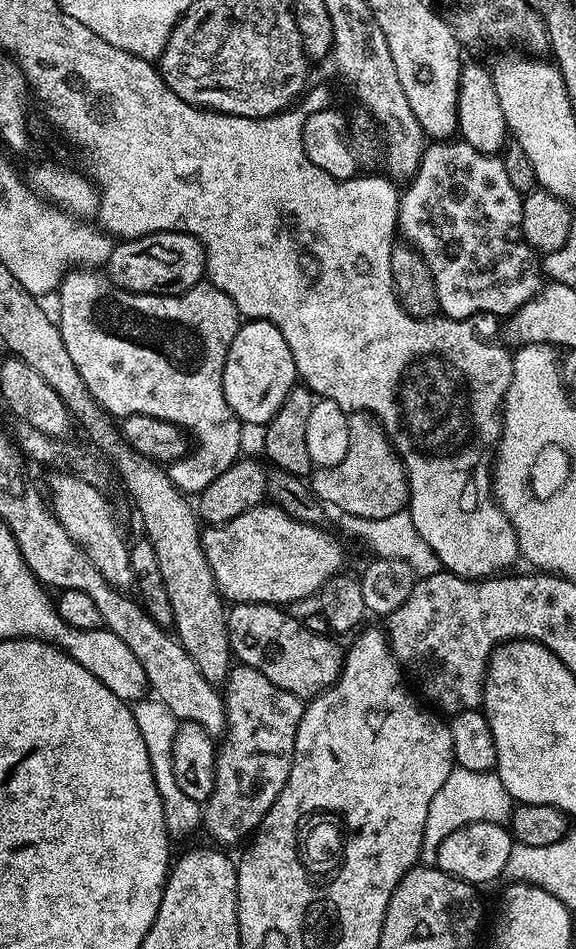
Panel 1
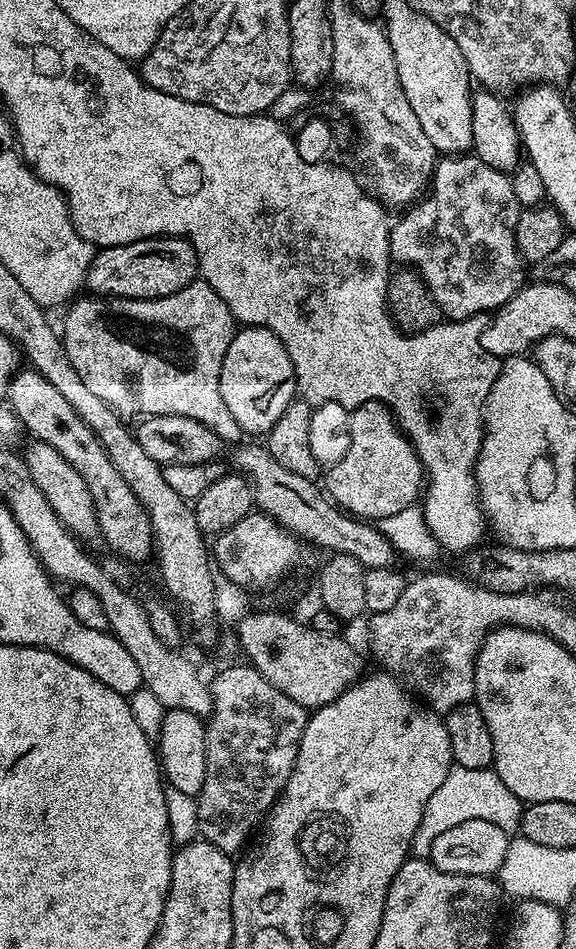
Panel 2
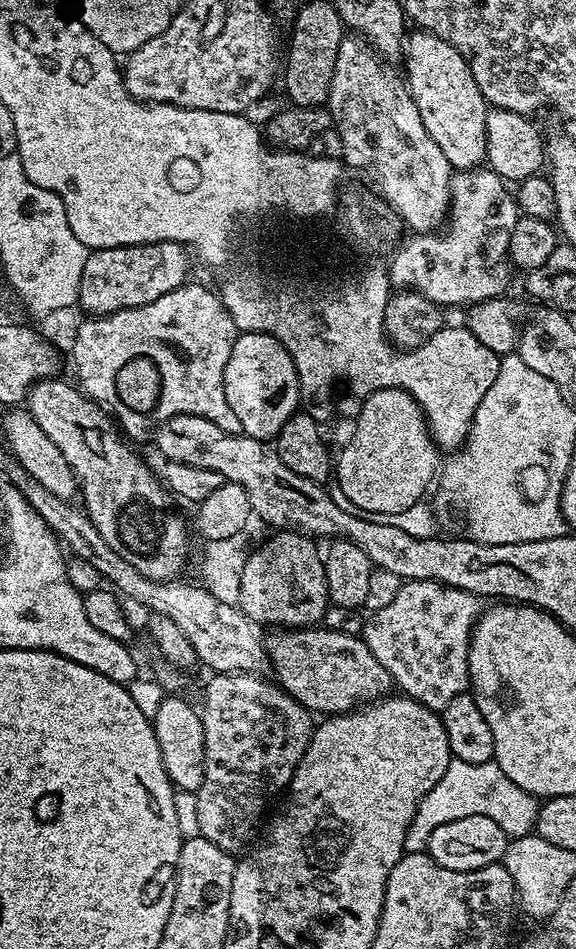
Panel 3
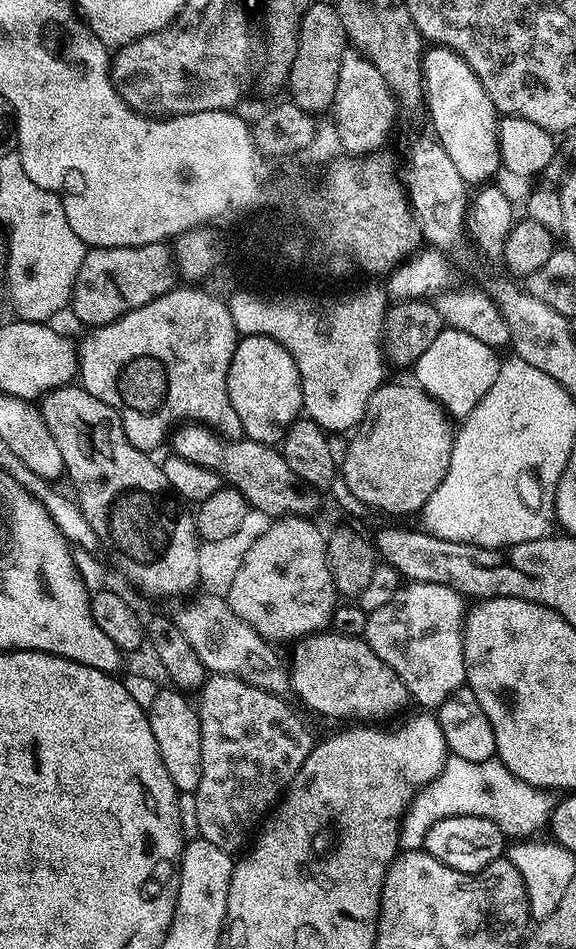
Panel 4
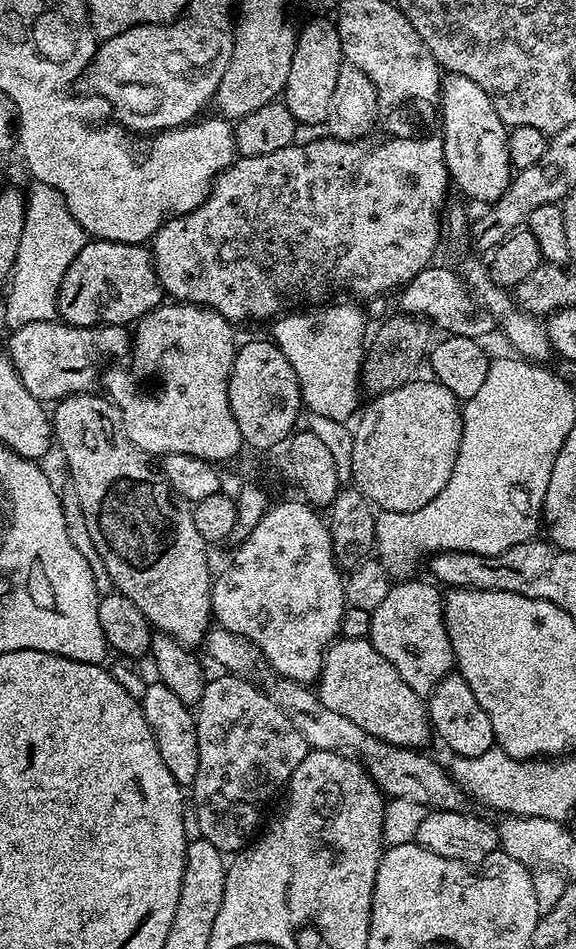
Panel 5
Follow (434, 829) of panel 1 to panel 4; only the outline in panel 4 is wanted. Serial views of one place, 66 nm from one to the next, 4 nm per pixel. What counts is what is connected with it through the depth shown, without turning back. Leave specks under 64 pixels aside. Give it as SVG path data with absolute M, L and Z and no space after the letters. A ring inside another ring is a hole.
M449 755L444 768L429 784L423 785L408 802L400 821L400 848L420 850L434 822L451 816L477 816L494 822L512 838L519 832L536 832L552 818L553 793L535 788L510 772L498 758L486 762L466 762L466 758Z

